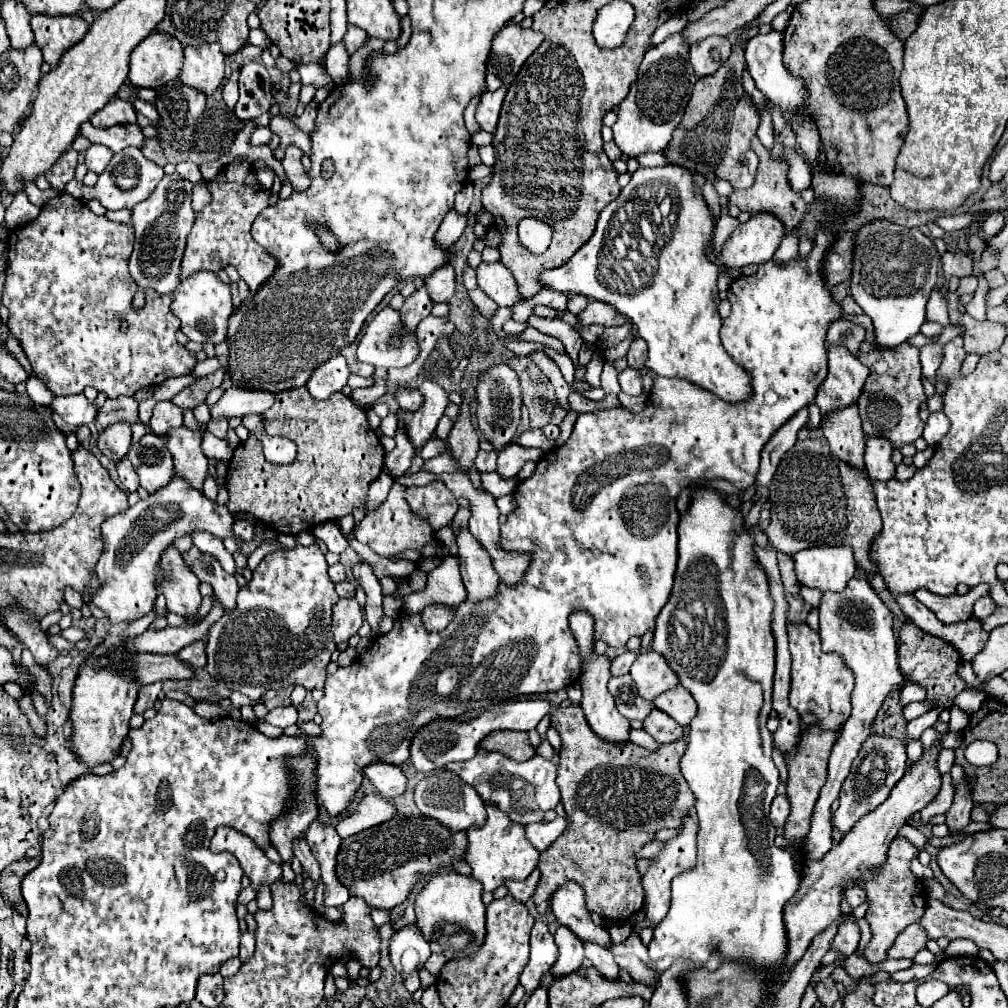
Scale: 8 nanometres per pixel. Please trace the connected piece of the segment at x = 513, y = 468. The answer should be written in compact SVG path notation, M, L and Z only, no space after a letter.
M507 444L497 458L497 472L503 478L515 478L521 468L525 466L525 462L533 460L539 462L541 456L545 456L545 452L537 450L537 448L525 448L521 444Z

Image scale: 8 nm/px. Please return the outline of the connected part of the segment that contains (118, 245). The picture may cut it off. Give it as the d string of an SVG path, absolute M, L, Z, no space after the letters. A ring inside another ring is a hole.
M61 192L59 196L51 198L41 214L25 224L23 228L15 228L9 232L9 240L7 240L7 250L9 250L9 268L7 268L7 282L5 282L5 290L3 290L3 306L9 310L9 330L11 334L19 340L23 352L27 354L31 366L33 366L33 372L39 380L45 382L45 386L55 394L55 396L67 396L67 394L79 394L83 392L87 386L93 386L97 388L99 392L105 392L109 398L119 398L119 396L133 396L139 388L145 388L145 386L157 386L161 384L163 380L167 378L173 378L173 376L185 376L193 370L195 366L195 354L193 352L187 352L175 338L175 332L179 330L179 320L177 316L173 316L171 312L171 302L173 302L173 294L169 296L161 296L159 292L153 292L153 290L145 290L145 296L147 296L147 304L143 308L143 312L133 312L133 296L137 292L137 284L133 284L133 278L129 276L129 256L133 252L133 228L129 224L117 224L117 222L111 222L109 218L105 216L97 216L89 210L89 206L83 202L83 200L77 200L73 198L69 192ZM121 322L129 322L129 332L123 334L119 330Z

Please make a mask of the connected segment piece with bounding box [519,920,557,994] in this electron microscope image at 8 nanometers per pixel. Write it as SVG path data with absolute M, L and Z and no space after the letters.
M537 920L531 930L531 958L525 966L519 982L525 988L525 994L533 994L541 986L543 976L547 976L557 960L557 944L543 920Z

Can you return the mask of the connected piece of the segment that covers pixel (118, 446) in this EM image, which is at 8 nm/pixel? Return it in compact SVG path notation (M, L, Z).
M111 424L105 428L105 432L99 434L97 446L107 458L119 462L131 446L131 424Z

